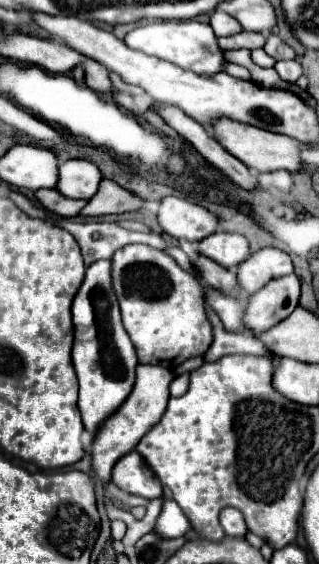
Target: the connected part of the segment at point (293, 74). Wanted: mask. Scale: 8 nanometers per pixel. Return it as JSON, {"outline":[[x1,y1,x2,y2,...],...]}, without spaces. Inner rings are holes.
{"outline":[[277,61,275,63,275,71,279,73,279,77,287,83,297,83,297,79,301,77,301,65,297,61]]}

